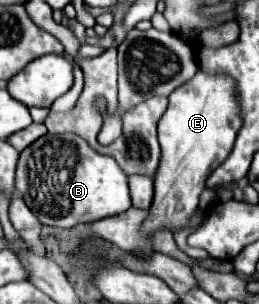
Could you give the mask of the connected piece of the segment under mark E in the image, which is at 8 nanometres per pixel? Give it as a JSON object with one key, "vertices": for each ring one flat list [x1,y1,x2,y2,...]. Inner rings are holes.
{"vertices":[[199,71,193,81,187,81,169,95,169,107,159,119,161,165,155,175,155,197,149,219,143,225,145,231,155,231,159,227,173,229,189,221,189,213,195,213,199,205,199,195,205,189,207,177,233,149,239,127,239,99,231,77,205,75]]}

